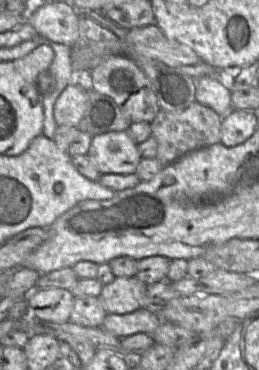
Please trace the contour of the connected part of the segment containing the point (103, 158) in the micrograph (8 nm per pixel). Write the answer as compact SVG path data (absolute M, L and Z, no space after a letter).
M128 130L93 136L87 154L101 175L133 174L142 159Z

